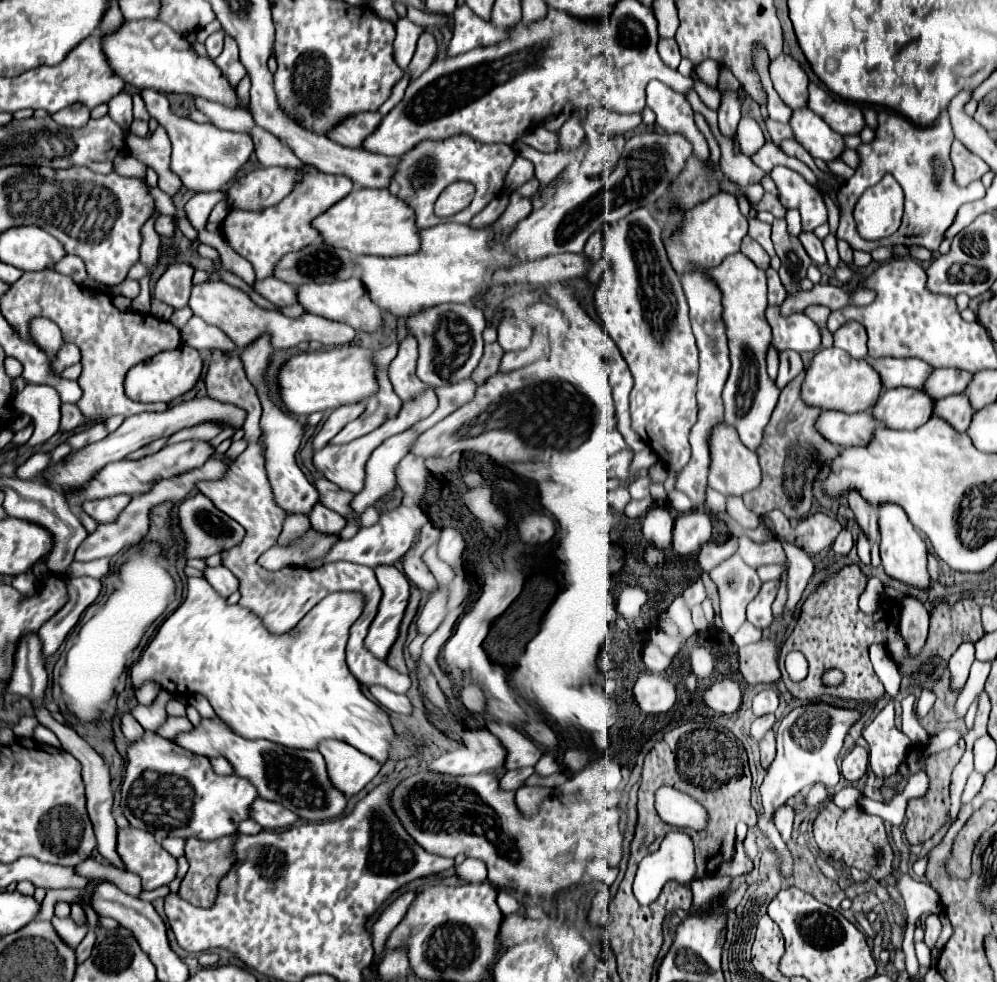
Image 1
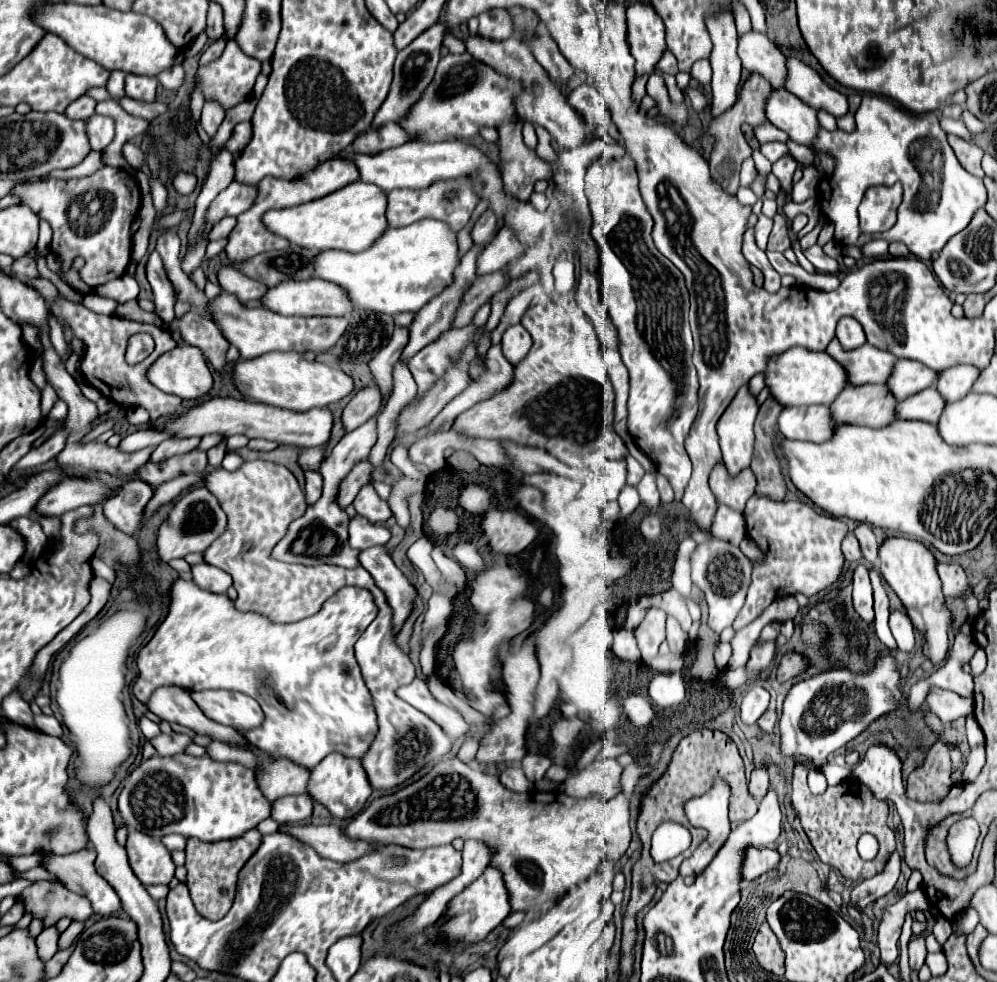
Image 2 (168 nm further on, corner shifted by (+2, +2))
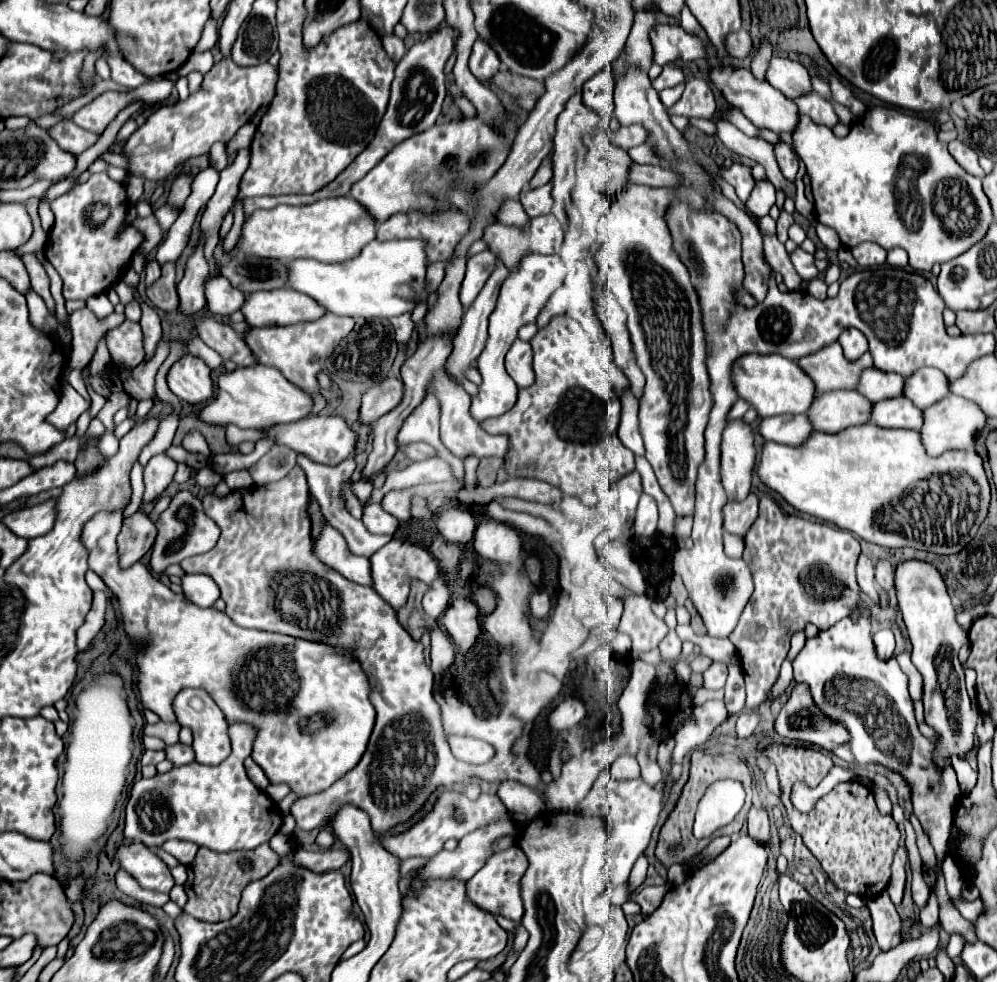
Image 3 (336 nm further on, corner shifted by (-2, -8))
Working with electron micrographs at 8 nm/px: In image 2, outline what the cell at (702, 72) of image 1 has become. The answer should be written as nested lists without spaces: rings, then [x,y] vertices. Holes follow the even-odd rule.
[[[696,60],[694,66],[692,66],[692,70],[690,70],[690,74],[692,74],[692,78],[694,78],[698,84],[702,84],[702,86],[710,84],[710,80],[712,80],[710,60]]]

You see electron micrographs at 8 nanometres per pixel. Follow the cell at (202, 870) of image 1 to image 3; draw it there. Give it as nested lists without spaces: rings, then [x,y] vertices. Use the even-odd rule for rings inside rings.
[[[262,844],[260,848],[254,848],[254,850],[228,852],[228,854],[200,848],[194,862],[188,866],[188,880],[184,884],[184,890],[188,894],[188,904],[184,912],[188,912],[192,918],[202,922],[222,922],[232,918],[238,910],[238,902],[244,886],[272,872],[278,860],[280,856],[268,844]]]

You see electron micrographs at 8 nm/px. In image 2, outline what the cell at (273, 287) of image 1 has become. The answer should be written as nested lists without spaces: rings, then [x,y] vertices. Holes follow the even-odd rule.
[[[232,266],[222,268],[218,272],[218,282],[220,282],[222,290],[226,290],[230,294],[236,294],[238,298],[242,298],[242,302],[260,300],[268,292],[268,286],[262,288],[262,282],[256,282],[256,280],[248,278],[244,272],[240,272]]]

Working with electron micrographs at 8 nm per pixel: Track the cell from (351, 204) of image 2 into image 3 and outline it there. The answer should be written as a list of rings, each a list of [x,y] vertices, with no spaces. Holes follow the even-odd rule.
[[[326,198],[308,206],[276,206],[270,210],[252,212],[244,224],[240,238],[234,246],[238,254],[274,258],[274,260],[294,260],[312,258],[318,262],[344,262],[356,256],[368,240],[376,238],[376,222],[372,216],[362,212],[358,204],[346,198]]]

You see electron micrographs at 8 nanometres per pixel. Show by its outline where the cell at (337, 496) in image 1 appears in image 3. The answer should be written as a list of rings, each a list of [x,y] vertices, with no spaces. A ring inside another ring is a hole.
[[[380,504],[366,506],[362,522],[368,528],[368,532],[374,532],[374,534],[392,536],[396,532],[396,528],[398,528],[398,520],[392,514],[388,514]]]

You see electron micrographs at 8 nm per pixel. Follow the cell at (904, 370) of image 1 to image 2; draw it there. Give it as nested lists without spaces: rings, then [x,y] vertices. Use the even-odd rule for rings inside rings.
[[[832,340],[826,348],[826,352],[836,358],[850,374],[854,384],[884,384],[898,358],[894,354],[888,354],[886,350],[874,348],[874,346],[860,346],[858,350],[842,350],[840,342]]]

